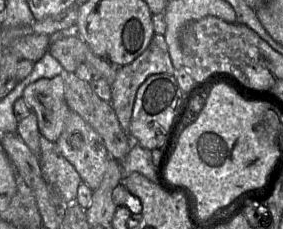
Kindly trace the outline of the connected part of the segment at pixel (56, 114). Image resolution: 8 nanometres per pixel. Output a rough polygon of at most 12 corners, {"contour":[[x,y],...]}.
{"contour":[[64,76],[40,78],[22,97],[41,135],[57,142],[71,112]]}

